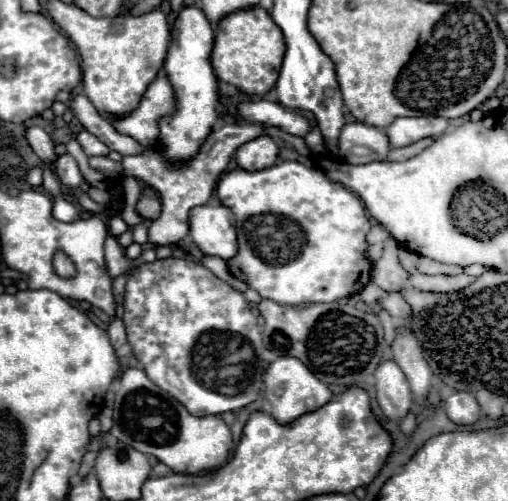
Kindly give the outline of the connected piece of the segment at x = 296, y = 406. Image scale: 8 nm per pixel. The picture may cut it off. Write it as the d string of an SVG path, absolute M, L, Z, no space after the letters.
M281 356L269 364L267 376L265 376L265 386L267 386L265 398L273 404L271 416L281 424L289 424L295 418L299 418L301 414L317 410L319 406L327 404L333 396L327 384L319 382L315 378L315 374L311 374L311 370L307 370L307 366L303 366L303 362L299 362L299 358L291 358L291 356Z

